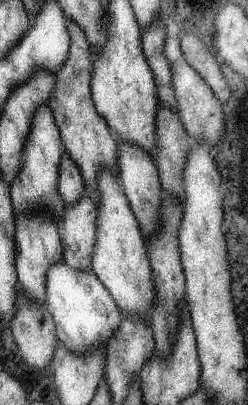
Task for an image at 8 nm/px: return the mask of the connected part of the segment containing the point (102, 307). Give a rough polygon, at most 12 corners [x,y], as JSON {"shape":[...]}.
{"shape":[[46,266],[43,304],[74,354],[122,316],[92,270]]}

